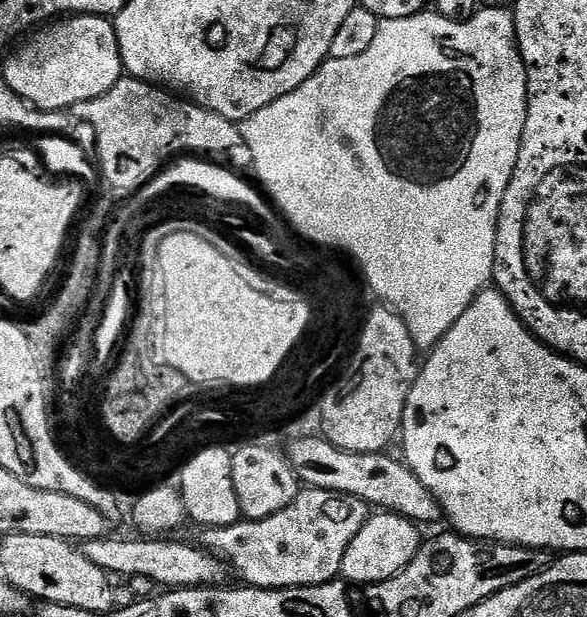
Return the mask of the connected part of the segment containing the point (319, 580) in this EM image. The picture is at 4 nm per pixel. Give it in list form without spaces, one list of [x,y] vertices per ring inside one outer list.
[[[302,488],[290,505],[283,507],[275,515],[258,521],[237,521],[228,527],[218,529],[202,528],[199,544],[215,556],[224,560],[230,570],[233,569],[242,577],[246,586],[254,589],[290,589],[322,585],[334,580],[341,572],[343,555],[351,547],[351,539],[359,535],[366,521],[371,516],[371,507],[363,499],[355,499],[346,493],[332,493],[322,489]]]

